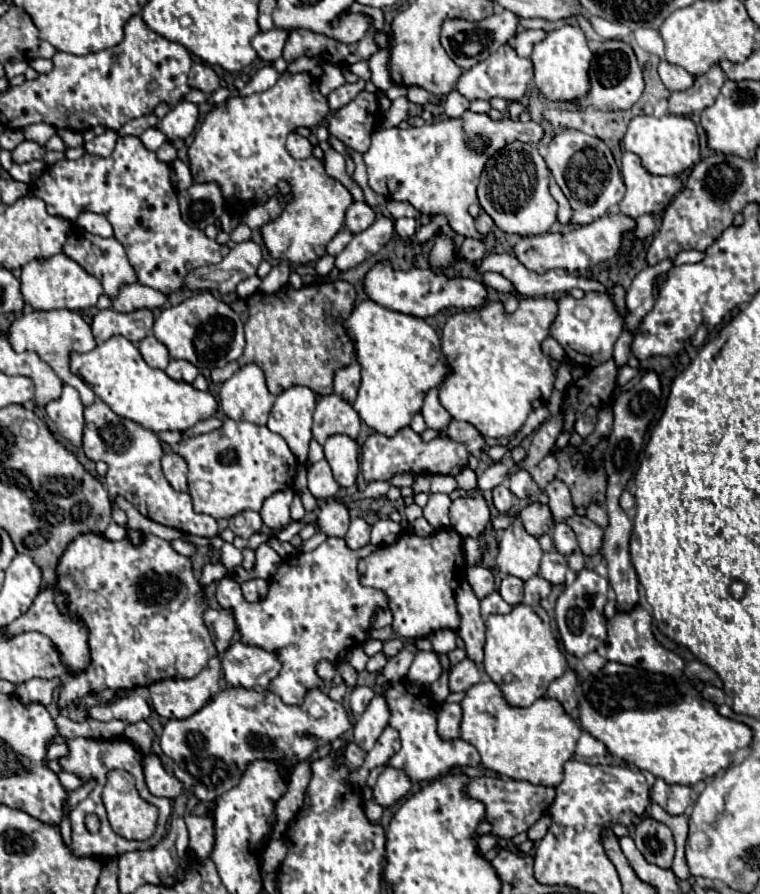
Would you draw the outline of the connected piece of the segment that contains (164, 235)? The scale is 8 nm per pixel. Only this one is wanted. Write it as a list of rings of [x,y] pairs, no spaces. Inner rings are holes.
[[[126,136],[116,142],[114,152],[108,158],[84,154],[78,160],[60,160],[44,170],[40,180],[34,182],[32,194],[46,202],[46,210],[52,216],[60,216],[64,220],[74,220],[80,212],[90,210],[96,214],[102,214],[108,218],[108,222],[114,228],[116,240],[126,248],[128,260],[136,272],[136,278],[140,284],[150,286],[162,294],[172,294],[184,286],[184,280],[190,272],[196,268],[202,268],[206,264],[218,264],[222,260],[220,256],[220,244],[216,240],[210,240],[202,230],[190,228],[178,208],[178,196],[176,188],[170,178],[170,166],[156,158],[154,152],[146,150],[144,144],[134,138]]]

